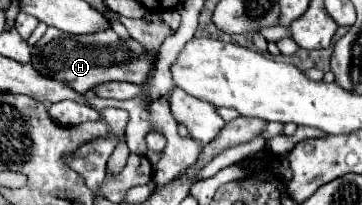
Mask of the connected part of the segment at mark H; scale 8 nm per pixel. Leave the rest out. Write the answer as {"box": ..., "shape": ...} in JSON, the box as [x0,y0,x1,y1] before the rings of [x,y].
{"box":[31,28,153,94],"shape":[[[47,28],[37,44],[41,44],[41,50],[35,50],[31,54],[31,66],[35,66],[35,70],[39,70],[39,74],[47,78],[65,82],[79,94],[111,80],[143,84],[153,68],[151,56],[135,40],[119,40],[119,36],[111,28],[107,28],[105,32],[83,36],[63,34],[57,28]]]}

